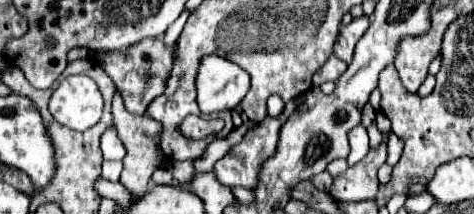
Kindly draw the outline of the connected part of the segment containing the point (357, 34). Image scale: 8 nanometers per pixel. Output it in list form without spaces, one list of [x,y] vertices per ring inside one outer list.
[[[362,16],[362,18],[354,18],[352,24],[342,26],[340,36],[336,40],[336,46],[334,46],[334,56],[344,60],[346,64],[350,64],[350,58],[354,56],[354,46],[362,38],[362,34],[368,28],[368,24],[370,24],[368,18]]]

